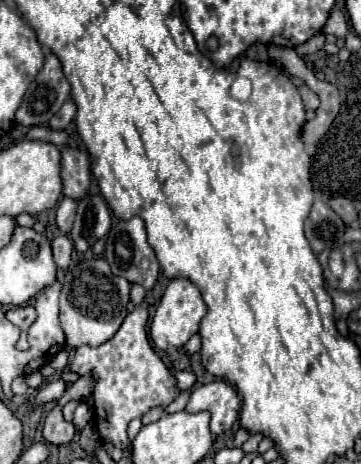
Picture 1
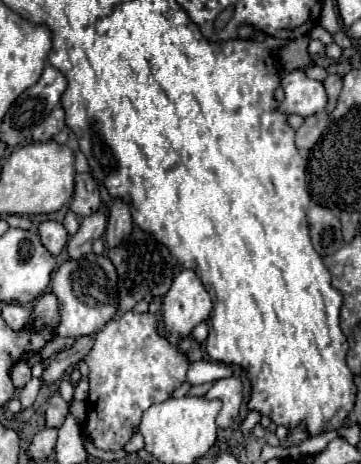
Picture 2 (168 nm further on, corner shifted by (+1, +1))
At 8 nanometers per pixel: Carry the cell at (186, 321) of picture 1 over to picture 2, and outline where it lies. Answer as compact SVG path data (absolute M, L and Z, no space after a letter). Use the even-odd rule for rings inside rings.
M184 269L172 283L170 291L164 295L162 321L168 333L188 337L192 329L206 321L212 311L212 299L200 283L198 275Z

